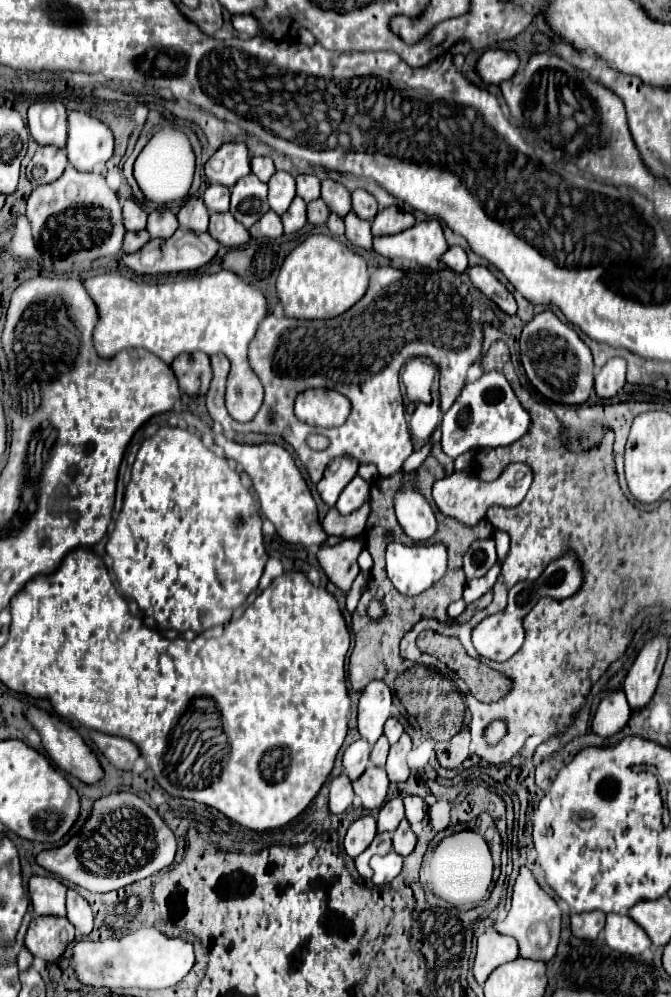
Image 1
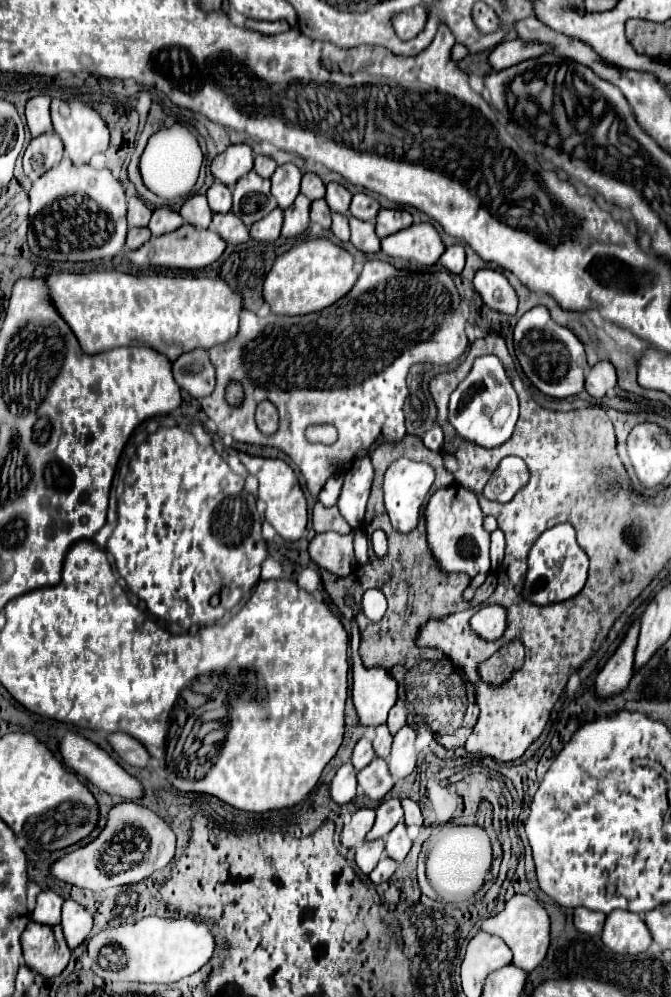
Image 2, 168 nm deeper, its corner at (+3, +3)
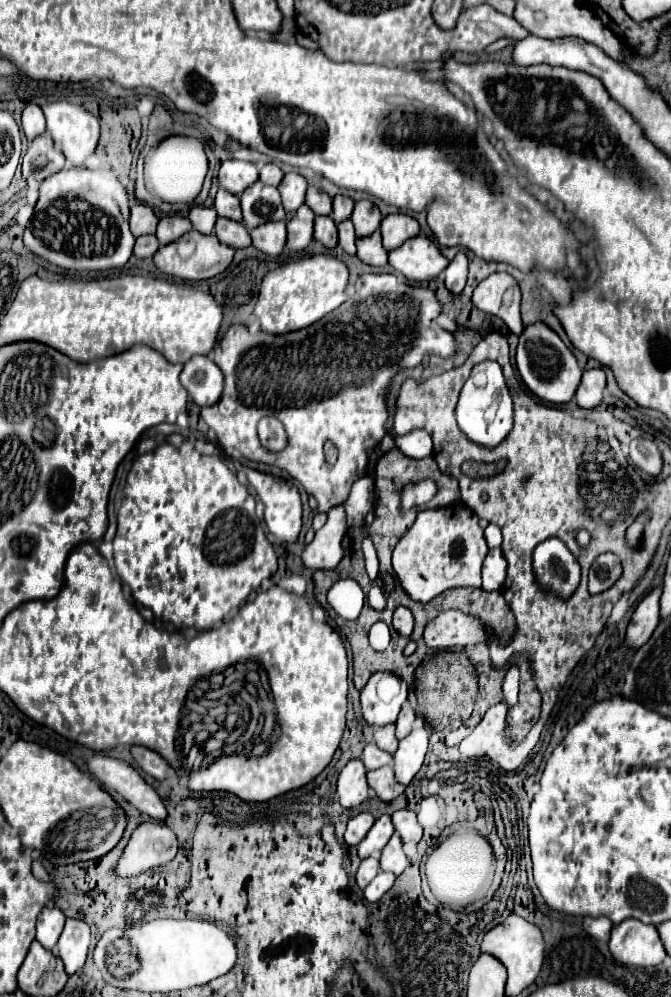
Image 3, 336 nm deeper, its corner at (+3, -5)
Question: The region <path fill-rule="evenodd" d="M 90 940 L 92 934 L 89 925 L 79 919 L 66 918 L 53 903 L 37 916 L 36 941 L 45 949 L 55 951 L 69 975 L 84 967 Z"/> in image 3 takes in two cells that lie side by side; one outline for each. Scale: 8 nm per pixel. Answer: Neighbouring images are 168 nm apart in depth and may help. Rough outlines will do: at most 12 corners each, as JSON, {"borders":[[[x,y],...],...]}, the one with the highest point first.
{"borders":[[[54,904],[36,920],[36,941],[56,950],[66,916]],[[66,918],[55,954],[73,975],[84,967],[92,940],[85,921]]]}

